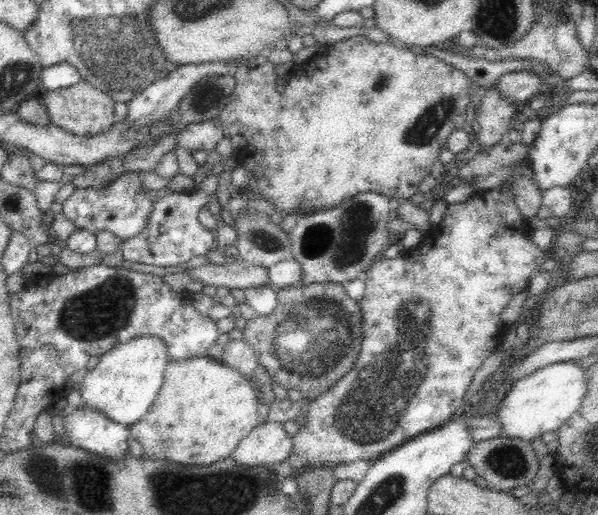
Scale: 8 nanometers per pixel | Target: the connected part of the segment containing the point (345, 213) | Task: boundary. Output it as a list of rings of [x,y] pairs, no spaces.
[[[361,192],[343,200],[334,208],[324,209],[313,213],[300,215],[296,226],[289,232],[293,248],[293,258],[302,267],[302,278],[297,286],[308,285],[316,282],[333,282],[334,284],[347,285],[355,279],[361,278],[366,270],[381,257],[388,246],[390,233],[390,199],[377,192]]]

